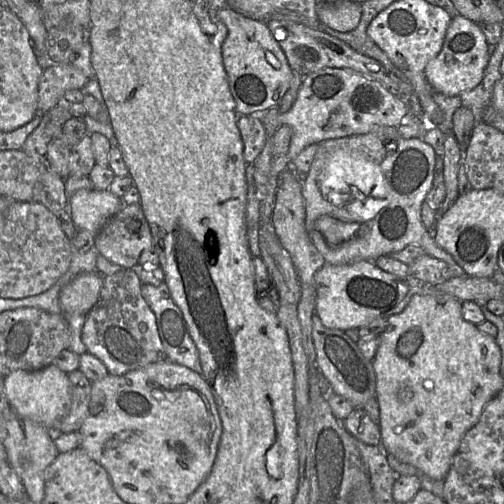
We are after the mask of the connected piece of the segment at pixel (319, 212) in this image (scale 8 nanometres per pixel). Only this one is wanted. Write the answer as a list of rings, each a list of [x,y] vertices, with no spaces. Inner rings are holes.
[[[380,126],[366,134],[356,134],[356,135],[346,136],[338,140],[329,139],[322,141],[318,144],[320,144],[320,146],[318,147],[310,171],[305,176],[305,178],[302,179],[303,183],[302,196],[304,198],[305,211],[306,211],[305,227],[313,244],[318,249],[318,251],[323,255],[326,264],[344,265],[361,260],[375,261],[380,256],[390,256],[390,254],[401,251],[410,244],[416,244],[421,246],[425,250],[426,254],[435,257],[440,261],[445,262],[453,272],[454,277],[467,275],[463,270],[463,268],[454,260],[452,255],[450,255],[448,252],[446,252],[444,249],[442,249],[440,246],[436,244],[432,233],[424,227],[421,221],[422,204],[428,199],[429,194],[434,187],[433,178],[434,178],[434,167],[436,163],[436,154],[434,149],[429,144],[424,142],[421,137],[415,137],[410,139],[405,139],[401,137],[398,133],[398,128],[394,126]],[[324,215],[330,216],[345,223],[358,223],[360,224],[360,227],[356,229],[355,235],[351,237],[349,240],[334,245],[328,243],[323,237],[322,233],[315,229],[316,220]]]

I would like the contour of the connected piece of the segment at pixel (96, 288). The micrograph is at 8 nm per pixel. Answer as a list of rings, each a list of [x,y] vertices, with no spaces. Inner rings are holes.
[[[99,272],[79,274],[61,290],[61,309],[68,314],[87,315],[99,299],[103,282]]]

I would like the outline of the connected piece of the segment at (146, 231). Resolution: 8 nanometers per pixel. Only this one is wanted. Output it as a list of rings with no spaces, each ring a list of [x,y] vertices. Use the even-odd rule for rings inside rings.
[[[140,203],[122,207],[96,234],[95,247],[99,254],[123,269],[135,269],[142,252],[153,246],[153,238]],[[131,220],[141,223],[139,232],[128,230]]]

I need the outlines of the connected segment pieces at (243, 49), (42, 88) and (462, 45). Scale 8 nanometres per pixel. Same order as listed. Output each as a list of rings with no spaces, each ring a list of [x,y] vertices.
[[[229,6],[219,9],[217,16],[228,29],[222,45],[222,58],[237,114],[266,112],[280,102],[293,77],[285,53],[265,21],[246,17]]]
[[[48,64],[38,84],[38,113],[44,114],[63,98],[70,89],[83,90],[89,79],[69,64]]]
[[[461,15],[453,17],[441,51],[425,67],[426,80],[435,91],[446,96],[460,96],[461,93],[474,89],[482,81],[489,62],[488,45],[477,23]]]

